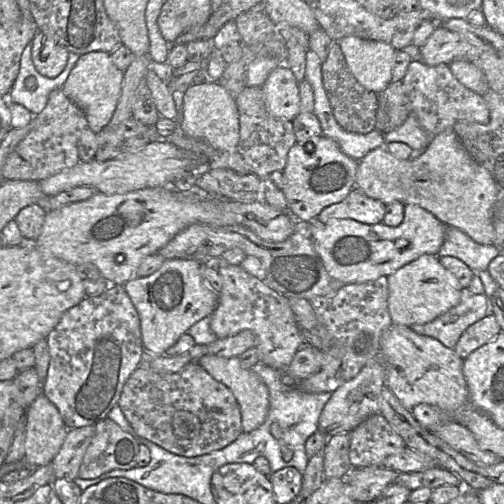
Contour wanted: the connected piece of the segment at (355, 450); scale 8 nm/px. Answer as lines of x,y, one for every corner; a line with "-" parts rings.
380,413
370,415
349,433
352,468
381,466
387,457
407,447

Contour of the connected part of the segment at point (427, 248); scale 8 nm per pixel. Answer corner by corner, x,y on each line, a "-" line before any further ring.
406,204
404,219
397,227
383,222
369,225
352,219
332,220
327,224
315,221
314,249
332,278
344,285
362,283
388,277
424,254
438,255
445,237
445,226
421,206

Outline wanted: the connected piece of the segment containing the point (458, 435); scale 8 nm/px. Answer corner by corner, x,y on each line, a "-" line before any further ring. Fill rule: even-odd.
445,422
437,429
428,430
432,431
455,451
478,465
493,465
500,461
500,458
494,453
482,450
473,433
458,423

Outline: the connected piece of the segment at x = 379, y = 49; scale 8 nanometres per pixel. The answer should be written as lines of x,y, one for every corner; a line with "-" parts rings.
346,36
337,41
355,79
367,90
381,93
392,82
395,49
383,42

